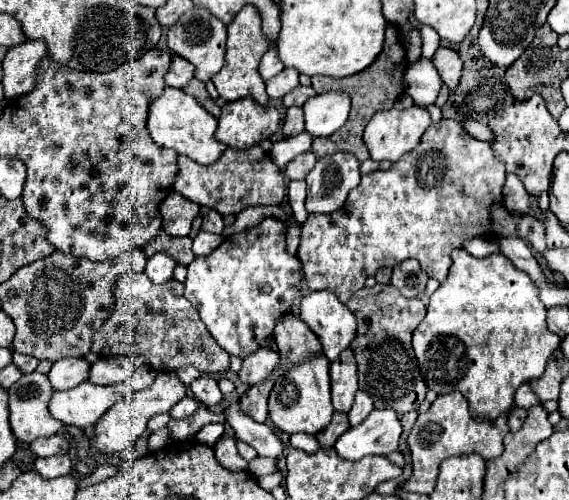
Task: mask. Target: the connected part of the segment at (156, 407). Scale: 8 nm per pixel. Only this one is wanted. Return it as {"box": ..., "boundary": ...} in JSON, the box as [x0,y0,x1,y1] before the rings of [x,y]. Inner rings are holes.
{"box":[94,372,186,454],"boundary":[[[158,372],[154,384],[142,392],[130,392],[126,394],[124,400],[120,400],[112,410],[108,410],[108,414],[104,414],[104,418],[96,424],[96,432],[94,432],[94,448],[98,448],[100,452],[106,454],[120,454],[126,448],[134,446],[134,442],[144,434],[146,424],[152,416],[162,414],[162,412],[170,412],[170,408],[180,402],[186,396],[186,386],[178,380],[176,372]]]}

